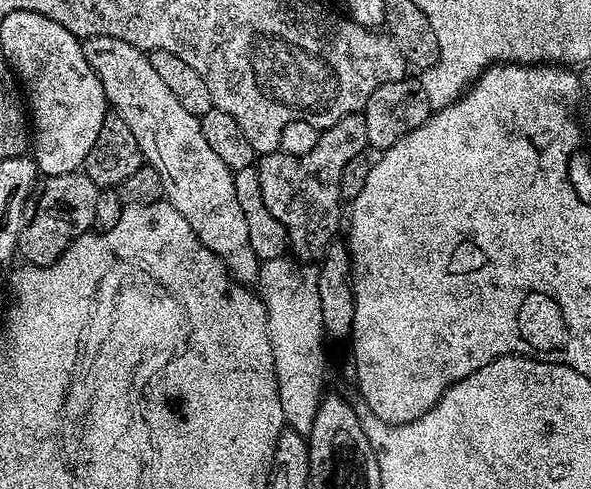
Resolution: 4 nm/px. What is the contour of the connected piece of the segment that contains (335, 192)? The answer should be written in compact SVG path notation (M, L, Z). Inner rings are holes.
M358 112L349 114L330 127L325 128L318 136L316 146L311 152L302 156L284 154L280 149L271 154L261 156L256 163L260 177L261 196L264 205L286 229L286 239L289 252L299 262L319 262L328 245L335 242L337 231L344 223L344 200L340 193L340 178L348 162L363 154L369 143L367 141L368 127L365 114Z

